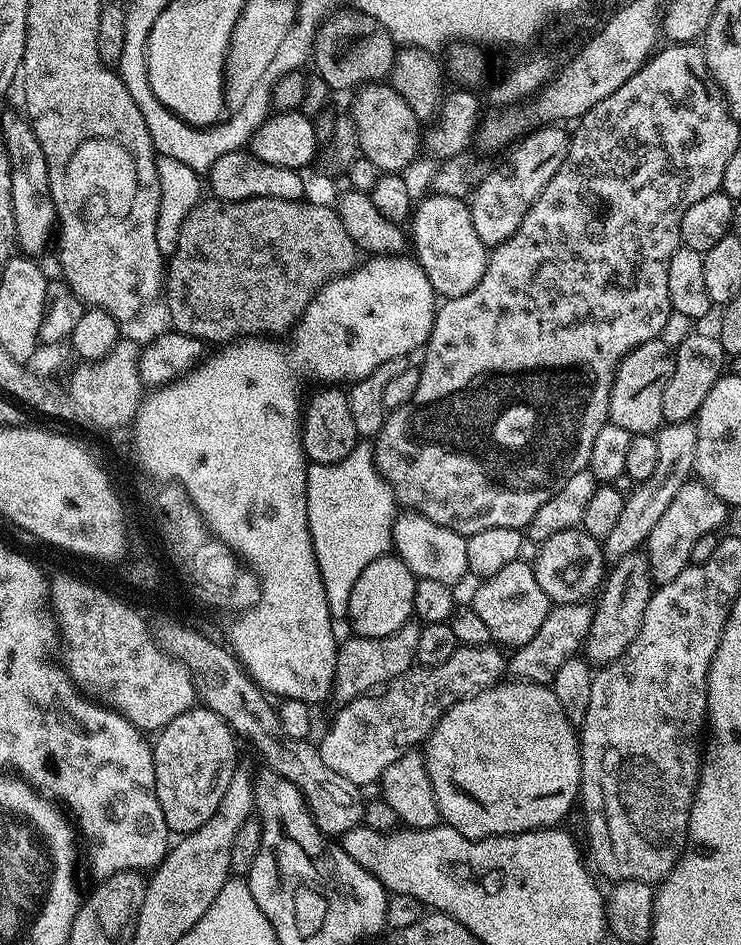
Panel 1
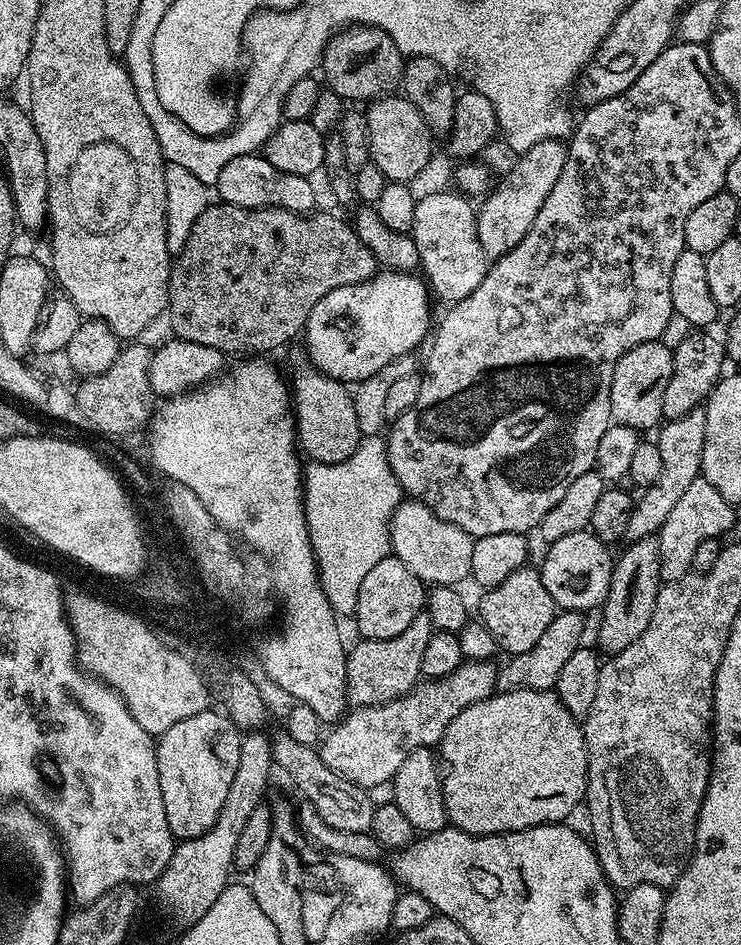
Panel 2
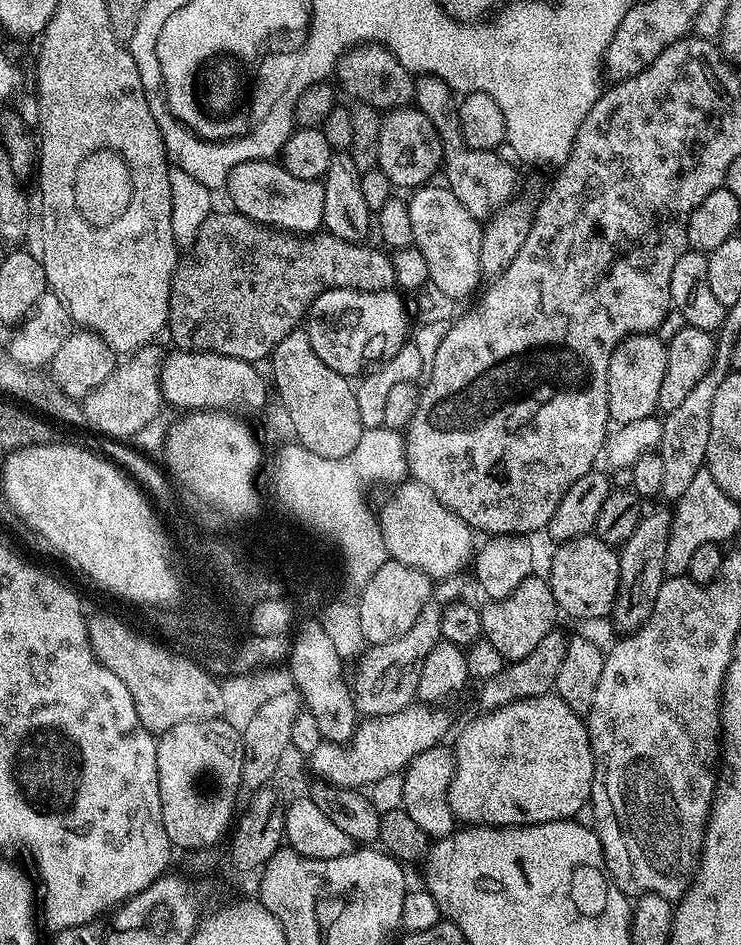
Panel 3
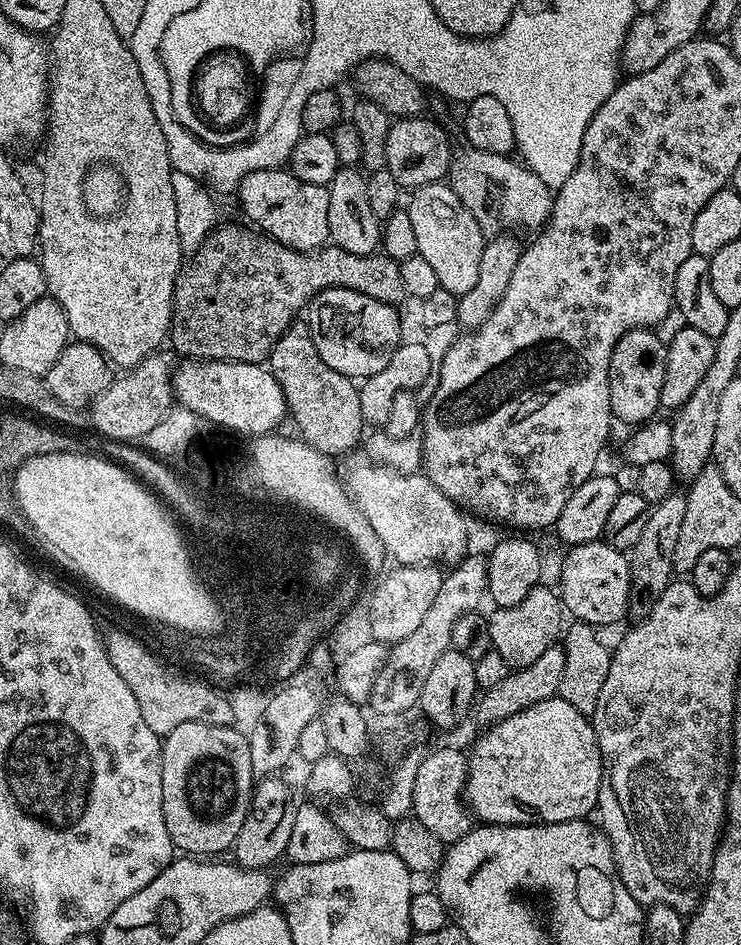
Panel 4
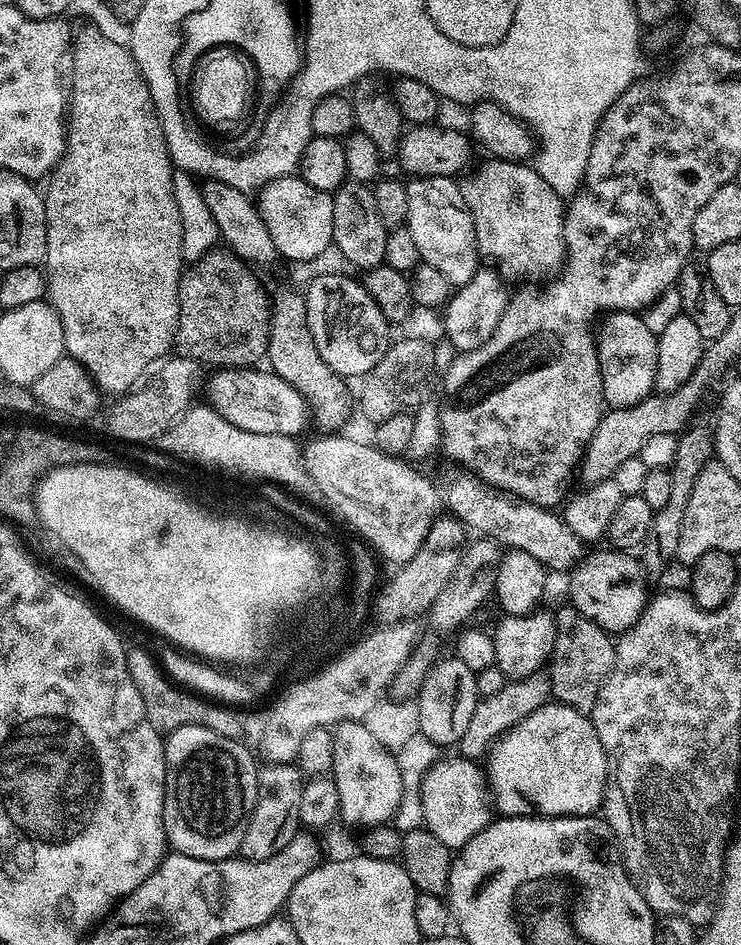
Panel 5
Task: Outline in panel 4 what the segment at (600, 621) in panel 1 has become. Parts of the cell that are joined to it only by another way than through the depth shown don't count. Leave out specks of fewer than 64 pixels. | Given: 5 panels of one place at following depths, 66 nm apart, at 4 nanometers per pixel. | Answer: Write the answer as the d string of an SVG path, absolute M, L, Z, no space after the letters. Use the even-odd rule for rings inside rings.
M674 490L649 511L646 527L638 537L638 542L627 553L630 566L630 582L632 593L628 595L628 606L631 615L636 618L643 617L658 602L662 590L672 583L674 573L672 570L672 551L678 542L678 530L682 526L682 514L686 514L687 495L683 491Z

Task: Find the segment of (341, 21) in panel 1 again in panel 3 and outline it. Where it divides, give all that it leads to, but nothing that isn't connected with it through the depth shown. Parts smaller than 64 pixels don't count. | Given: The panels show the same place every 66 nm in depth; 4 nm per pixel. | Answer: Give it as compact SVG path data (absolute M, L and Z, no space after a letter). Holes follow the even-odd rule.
M357 44L340 55L336 63L334 80L340 83L339 91L349 96L349 101L365 104L377 110L407 108L413 103L416 95L416 82L413 73L398 62L393 52L383 44Z

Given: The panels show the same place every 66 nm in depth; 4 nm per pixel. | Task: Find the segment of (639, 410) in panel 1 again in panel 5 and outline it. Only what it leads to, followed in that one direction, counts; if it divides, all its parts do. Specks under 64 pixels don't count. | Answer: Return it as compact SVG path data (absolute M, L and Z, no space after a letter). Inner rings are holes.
M613 312L598 334L598 362L602 374L604 403L609 409L630 408L653 395L658 370L658 338L646 326L643 315Z

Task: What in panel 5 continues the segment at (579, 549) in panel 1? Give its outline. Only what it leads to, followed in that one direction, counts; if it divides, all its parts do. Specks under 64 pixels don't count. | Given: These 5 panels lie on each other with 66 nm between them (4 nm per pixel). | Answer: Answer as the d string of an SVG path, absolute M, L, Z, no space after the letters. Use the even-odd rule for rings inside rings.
M607 550L608 552L592 552L589 551L584 559L571 569L568 580L568 596L571 607L581 612L590 622L594 622L598 627L609 634L619 634L632 628L634 622L638 622L638 618L644 612L644 606L650 599L650 591L644 585L646 573L639 559L635 560L635 555L627 552L618 552L615 550Z

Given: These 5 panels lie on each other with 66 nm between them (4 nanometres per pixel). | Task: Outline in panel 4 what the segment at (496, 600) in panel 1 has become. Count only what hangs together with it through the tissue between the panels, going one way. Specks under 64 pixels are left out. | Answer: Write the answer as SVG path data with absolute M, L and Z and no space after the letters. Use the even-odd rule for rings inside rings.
M537 586L518 602L518 606L506 606L496 608L493 616L487 617L488 634L487 641L491 651L502 654L506 658L509 669L515 670L530 666L530 662L548 650L552 644L561 639L562 629L566 624L566 613L559 595L545 586Z

